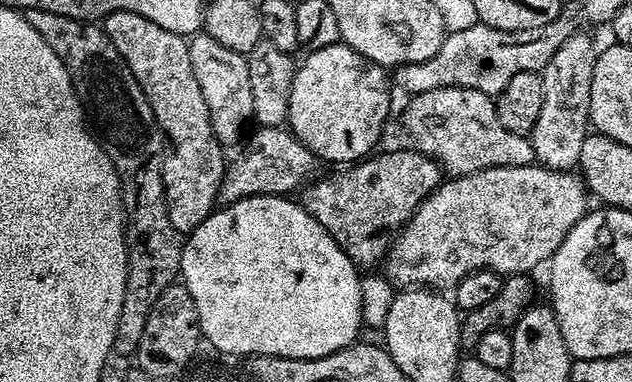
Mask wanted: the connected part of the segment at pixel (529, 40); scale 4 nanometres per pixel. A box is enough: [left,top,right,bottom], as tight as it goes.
[395,20,566,96]

